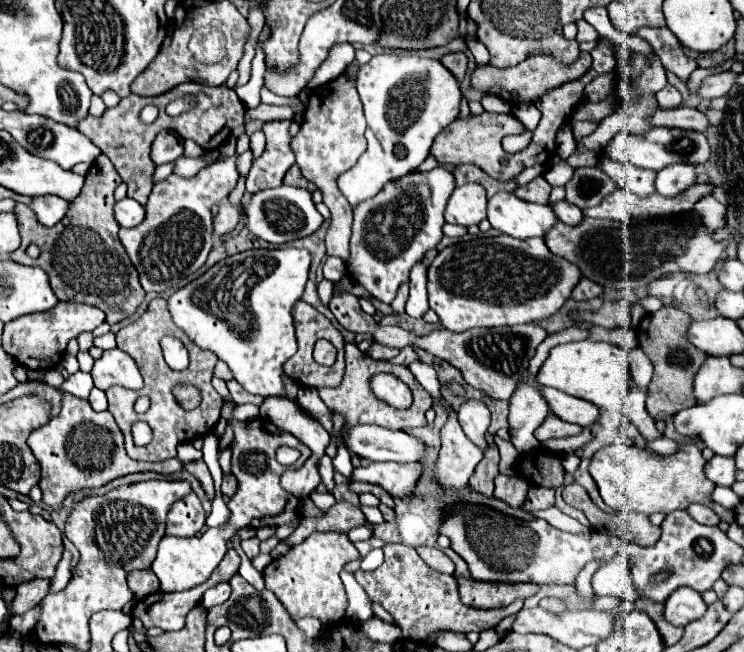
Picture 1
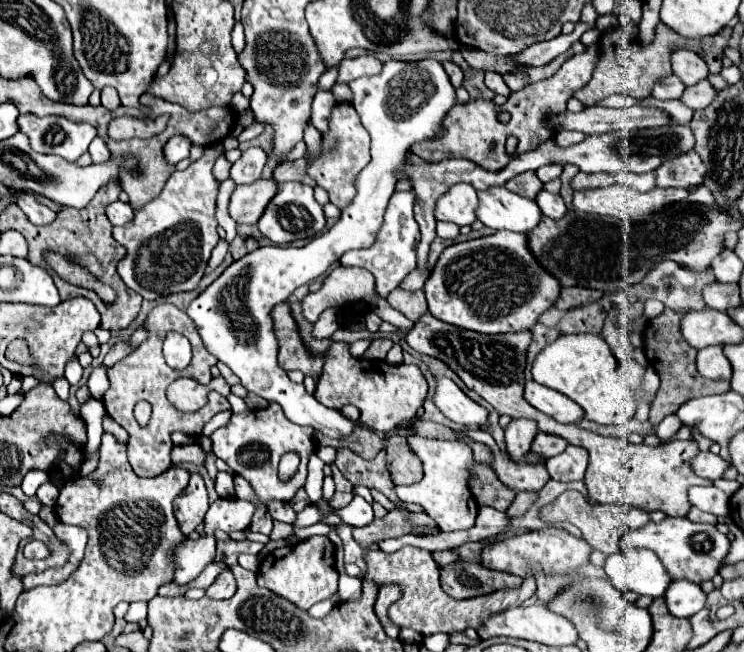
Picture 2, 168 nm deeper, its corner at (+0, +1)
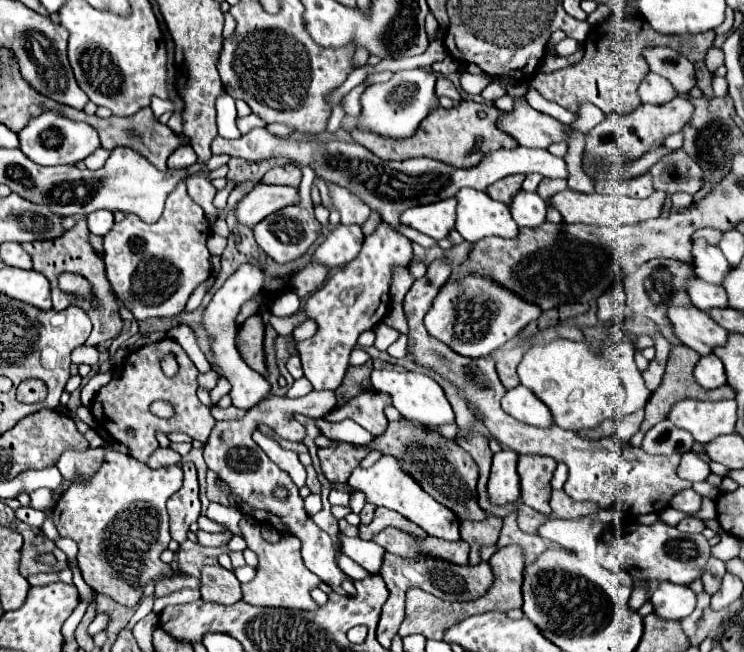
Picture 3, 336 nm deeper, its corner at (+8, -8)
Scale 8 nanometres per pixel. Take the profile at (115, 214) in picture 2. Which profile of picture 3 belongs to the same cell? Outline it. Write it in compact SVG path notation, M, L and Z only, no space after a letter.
M96 210L96 212L92 212L92 214L86 216L86 224L88 224L88 230L92 234L104 236L112 228L114 218L112 218L112 212L108 212L108 210Z

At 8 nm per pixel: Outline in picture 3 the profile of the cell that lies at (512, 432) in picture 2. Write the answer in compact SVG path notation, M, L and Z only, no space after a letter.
M500 450L492 458L492 472L488 478L488 496L496 506L514 504L520 498L520 480L516 474L518 454L512 450Z

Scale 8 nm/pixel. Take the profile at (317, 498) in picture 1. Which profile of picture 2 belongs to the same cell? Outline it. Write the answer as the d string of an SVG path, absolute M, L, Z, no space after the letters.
M312 455L308 461L308 479L304 485L312 503L318 503L322 499L322 481L324 481L322 467L324 467L324 463L316 455Z

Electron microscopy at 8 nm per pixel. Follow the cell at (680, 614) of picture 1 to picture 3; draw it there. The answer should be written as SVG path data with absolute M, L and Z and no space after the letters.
M660 582L652 592L650 602L654 604L654 612L666 620L680 620L692 614L696 606L696 594L688 586Z

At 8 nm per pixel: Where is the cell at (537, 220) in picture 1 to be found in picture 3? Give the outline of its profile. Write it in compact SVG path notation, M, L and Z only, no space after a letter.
M474 188L458 190L454 198L458 202L454 228L466 242L478 242L486 236L516 238L518 224L512 220L506 204Z

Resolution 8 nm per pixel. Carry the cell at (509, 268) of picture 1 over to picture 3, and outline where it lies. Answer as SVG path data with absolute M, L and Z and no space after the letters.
M468 276L460 284L444 284L428 310L424 324L432 338L448 344L460 356L482 358L512 340L528 322L540 316L540 308L514 296L510 290L496 286L480 276Z

